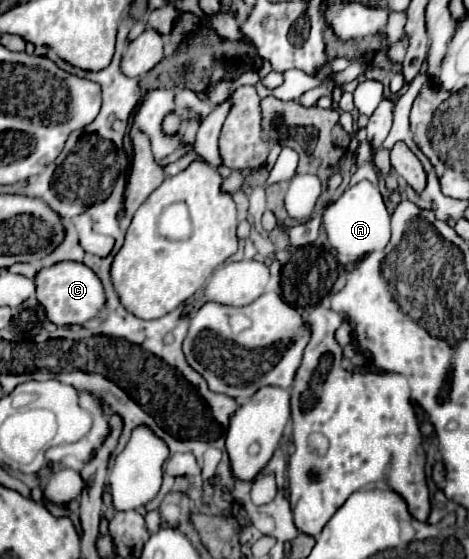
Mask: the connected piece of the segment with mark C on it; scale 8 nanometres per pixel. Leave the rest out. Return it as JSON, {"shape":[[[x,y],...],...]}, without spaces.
{"shape":[[[57,263],[53,267],[41,269],[37,273],[37,299],[47,311],[47,319],[59,327],[65,325],[83,325],[85,321],[99,315],[105,307],[105,291],[99,277],[83,263]]]}

